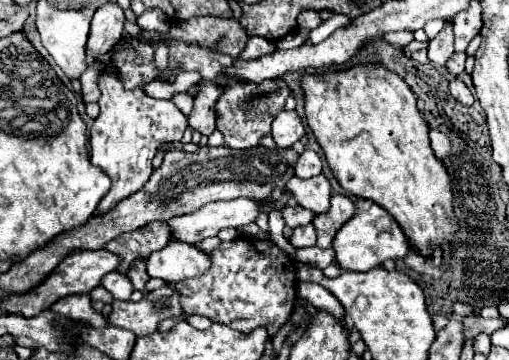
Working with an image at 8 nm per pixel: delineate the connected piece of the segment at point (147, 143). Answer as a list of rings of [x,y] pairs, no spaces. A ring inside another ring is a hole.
[[[105,59],[105,69],[99,77],[99,107],[101,113],[95,119],[91,133],[89,133],[89,145],[91,145],[91,163],[99,169],[103,169],[113,185],[109,193],[101,199],[101,205],[97,207],[97,213],[107,213],[117,201],[137,193],[145,181],[149,181],[153,173],[153,157],[157,149],[169,141],[179,143],[183,137],[183,131],[187,129],[187,117],[175,107],[173,101],[165,99],[153,99],[145,93],[143,85],[135,89],[125,89],[123,79],[113,65],[113,59]]]

